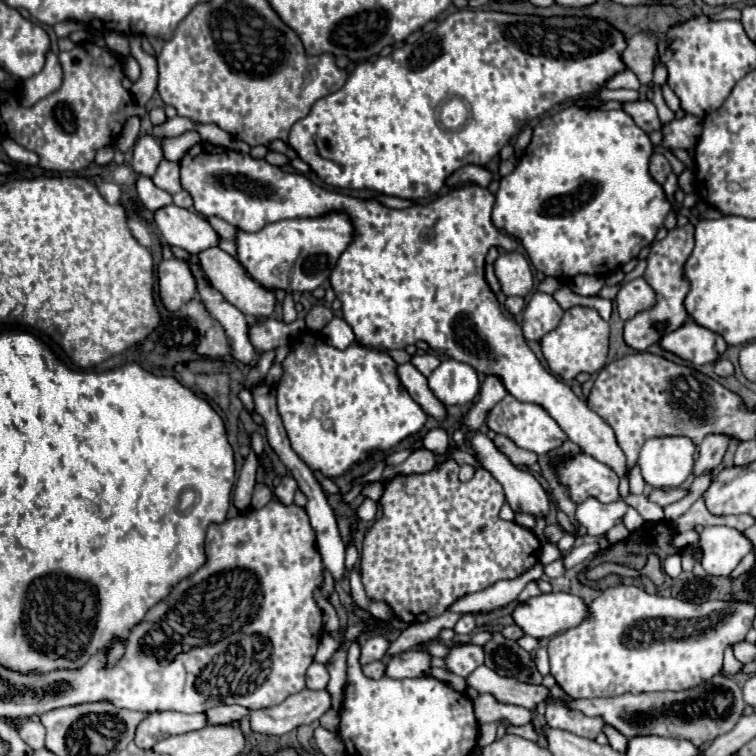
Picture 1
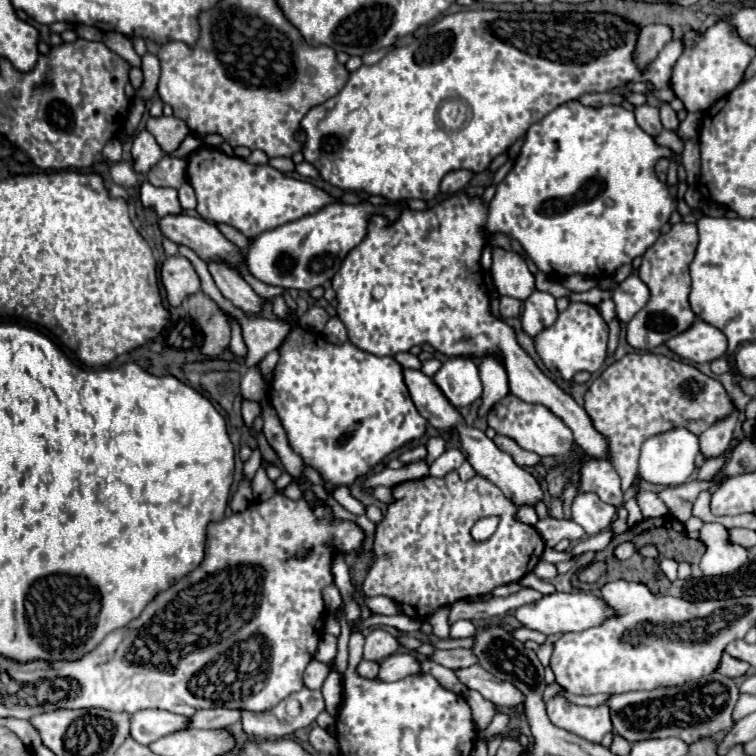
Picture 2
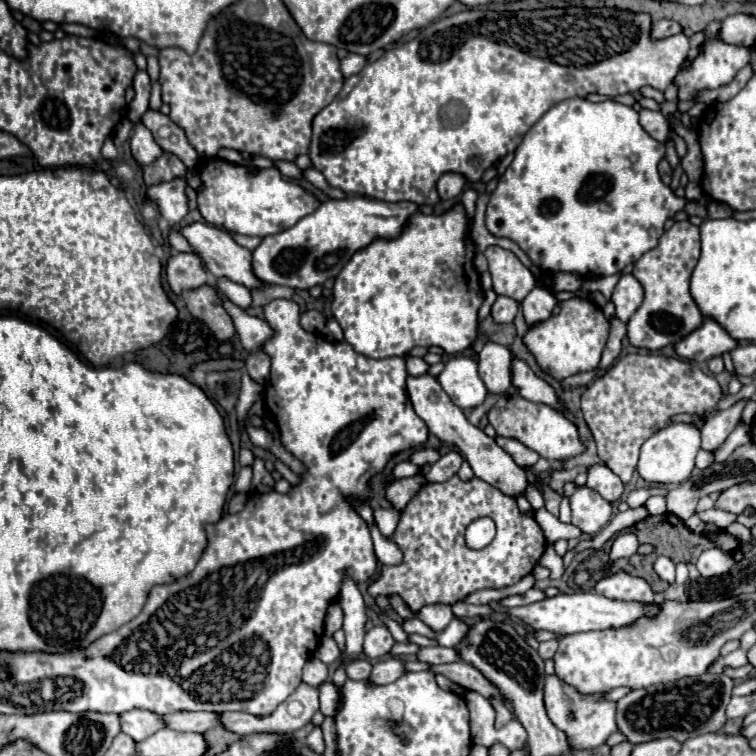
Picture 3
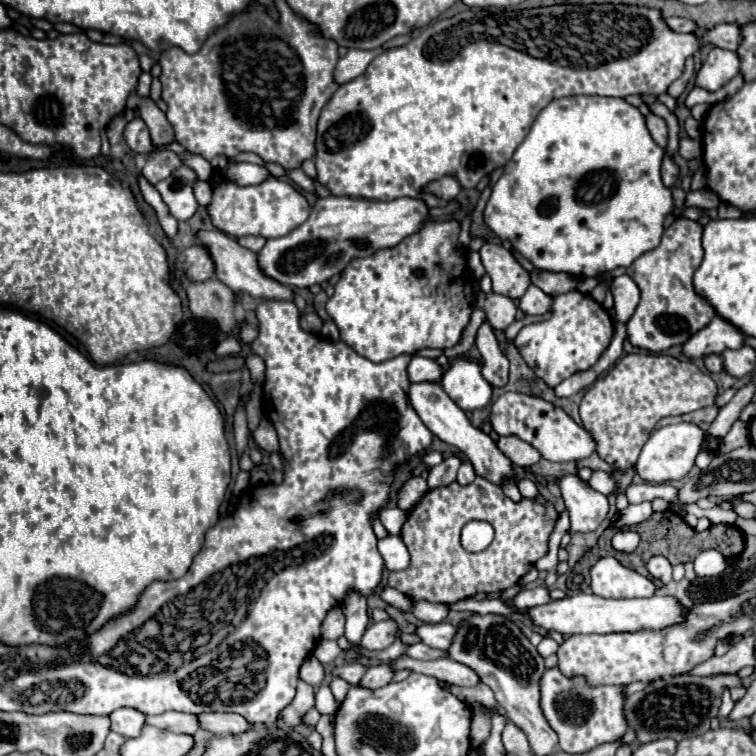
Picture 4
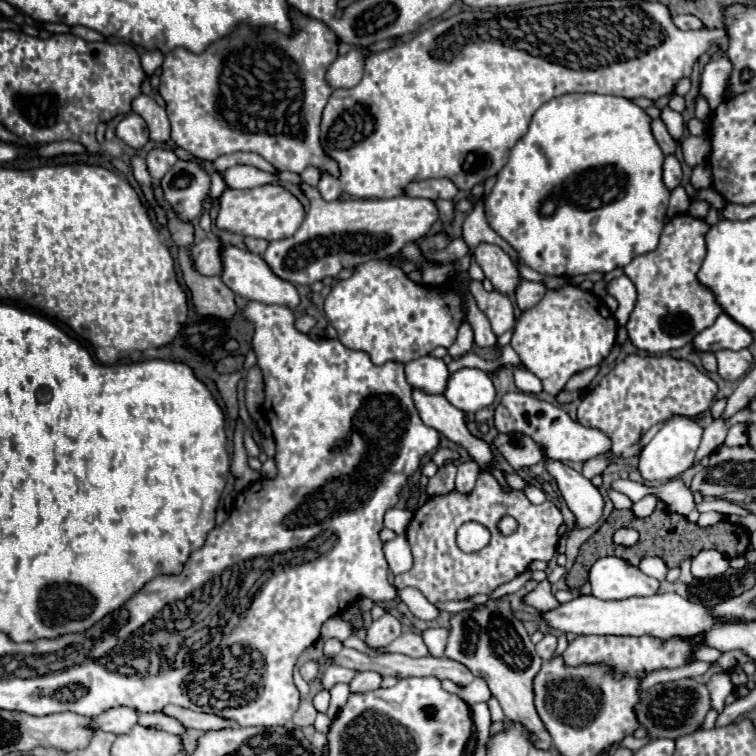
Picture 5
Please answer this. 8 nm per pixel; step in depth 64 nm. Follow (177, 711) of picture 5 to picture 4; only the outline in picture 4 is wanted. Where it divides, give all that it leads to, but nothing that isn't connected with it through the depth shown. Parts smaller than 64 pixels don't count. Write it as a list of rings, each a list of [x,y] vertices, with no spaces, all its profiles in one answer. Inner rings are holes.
[[[210,712],[198,714],[200,726],[214,734],[242,734],[252,728],[252,724],[240,714],[226,714],[226,712]]]

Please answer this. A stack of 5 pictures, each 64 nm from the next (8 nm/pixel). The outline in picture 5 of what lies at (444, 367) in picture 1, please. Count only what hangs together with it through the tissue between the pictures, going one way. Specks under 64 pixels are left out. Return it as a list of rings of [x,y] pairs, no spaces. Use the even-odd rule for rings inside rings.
[[[460,368],[450,374],[444,396],[458,410],[466,414],[474,414],[486,406],[490,406],[496,398],[496,390],[492,378],[478,368]]]

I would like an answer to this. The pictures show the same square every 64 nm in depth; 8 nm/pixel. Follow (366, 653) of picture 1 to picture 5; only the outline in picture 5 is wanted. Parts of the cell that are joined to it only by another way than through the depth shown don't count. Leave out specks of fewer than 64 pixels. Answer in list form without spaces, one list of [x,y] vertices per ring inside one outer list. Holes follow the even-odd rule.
[[[386,612],[380,620],[374,620],[366,630],[366,644],[370,648],[384,648],[400,636],[400,620]]]

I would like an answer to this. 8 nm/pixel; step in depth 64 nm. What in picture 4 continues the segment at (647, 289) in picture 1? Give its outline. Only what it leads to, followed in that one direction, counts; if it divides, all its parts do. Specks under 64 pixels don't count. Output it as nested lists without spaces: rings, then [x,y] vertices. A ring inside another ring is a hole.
[[[616,276],[612,282],[612,294],[614,294],[614,310],[618,322],[628,322],[634,314],[638,302],[640,302],[640,288],[638,284],[628,276]]]

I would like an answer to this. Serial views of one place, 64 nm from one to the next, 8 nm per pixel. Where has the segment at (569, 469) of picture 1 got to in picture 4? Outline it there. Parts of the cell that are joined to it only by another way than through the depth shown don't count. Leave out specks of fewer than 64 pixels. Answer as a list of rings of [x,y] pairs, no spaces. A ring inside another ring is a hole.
[[[594,470],[592,472],[592,478],[588,480],[588,484],[598,490],[600,494],[604,496],[610,496],[610,494],[618,494],[618,484],[614,480],[614,476],[610,472],[602,472],[602,470]]]

